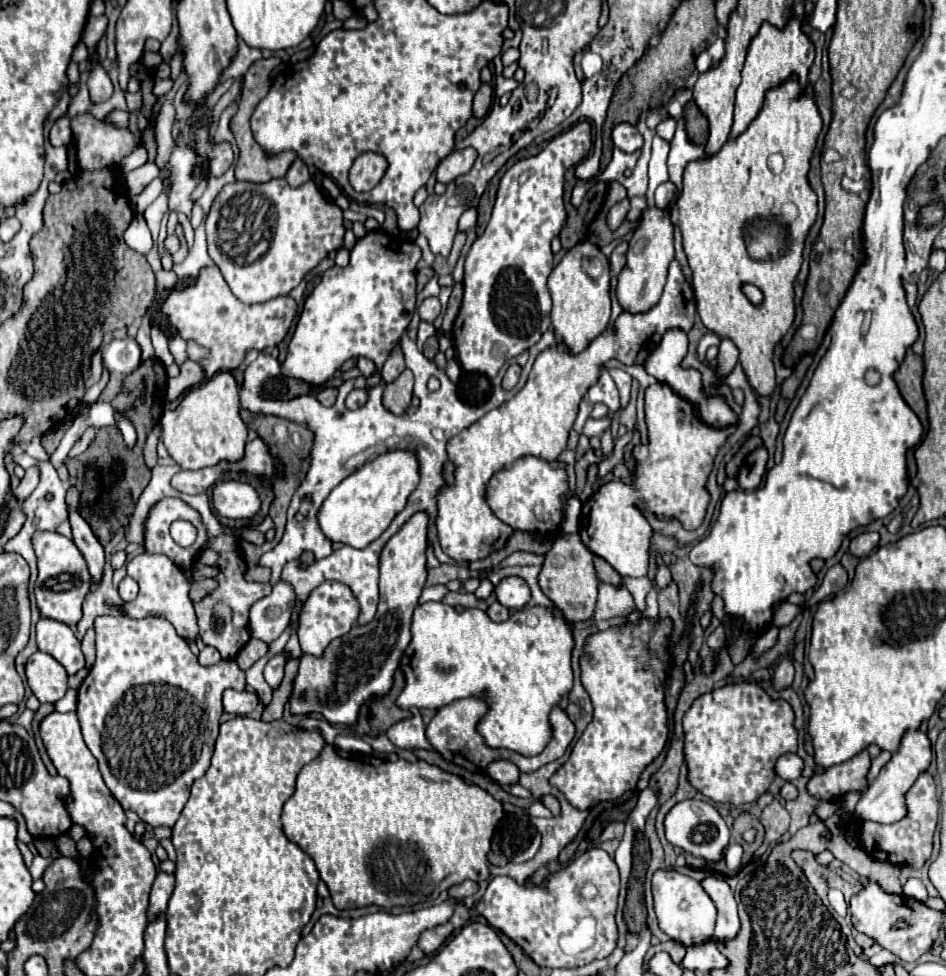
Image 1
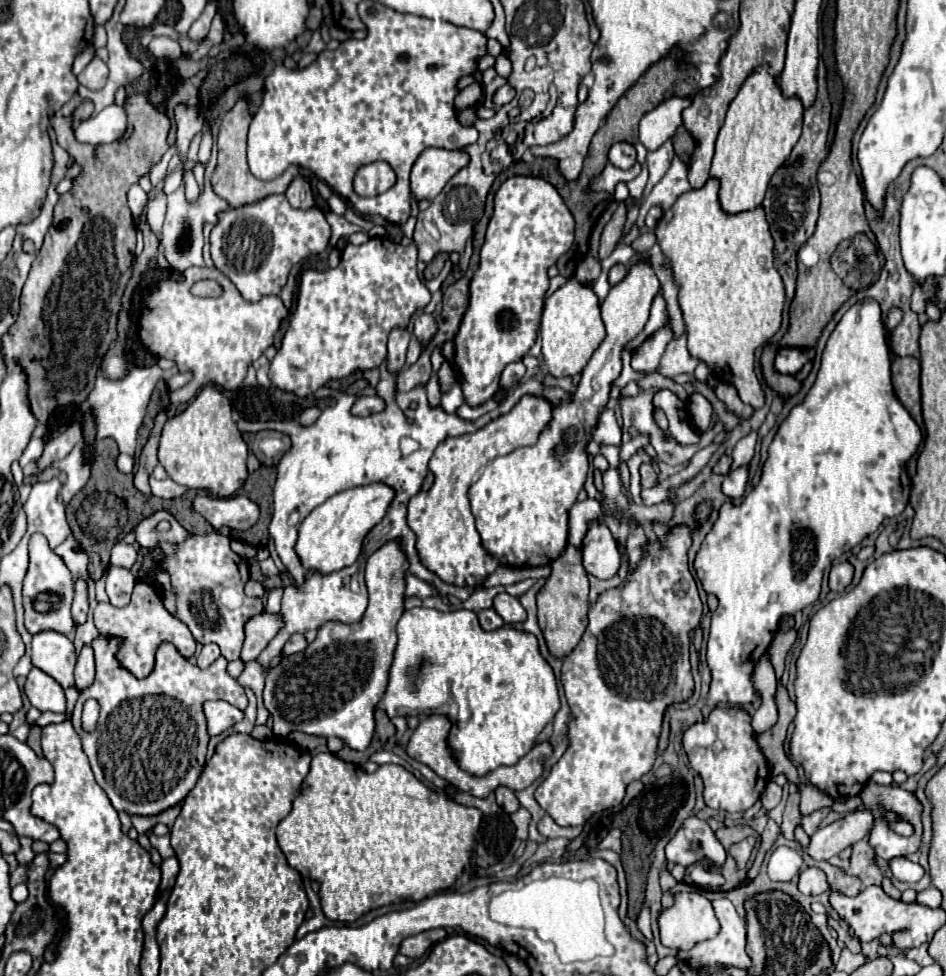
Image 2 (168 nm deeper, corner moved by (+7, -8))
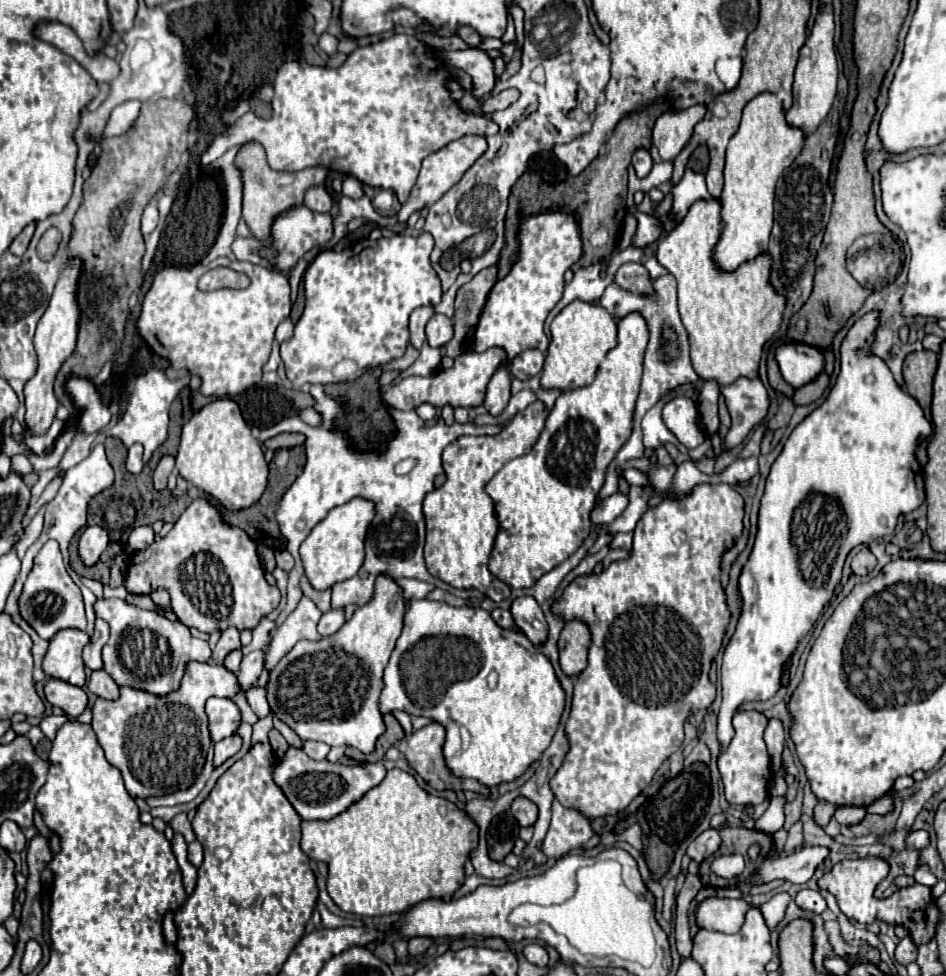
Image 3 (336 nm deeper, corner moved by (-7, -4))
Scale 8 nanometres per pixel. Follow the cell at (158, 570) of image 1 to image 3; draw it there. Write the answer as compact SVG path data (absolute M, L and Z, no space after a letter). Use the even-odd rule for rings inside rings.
M120 598L98 600L94 604L96 616L110 624L110 640L102 648L104 670L120 684L150 690L152 694L168 694L178 688L186 662L210 660L210 646L206 640L194 638L186 626L168 620L156 610L142 610Z

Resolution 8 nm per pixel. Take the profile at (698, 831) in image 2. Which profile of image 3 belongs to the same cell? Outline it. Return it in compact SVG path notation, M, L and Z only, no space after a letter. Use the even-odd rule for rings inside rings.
M708 828L708 830L704 830L694 842L690 842L686 854L688 854L692 860L702 862L704 858L708 858L708 856L712 856L712 854L718 852L720 842L722 842L722 840L720 840L718 830L716 830L716 828Z

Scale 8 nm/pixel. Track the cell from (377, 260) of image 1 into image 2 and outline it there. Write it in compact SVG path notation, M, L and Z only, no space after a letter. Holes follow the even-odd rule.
M370 238L366 244L352 246L342 254L336 268L314 270L306 268L300 276L296 310L284 334L282 346L270 362L270 380L274 386L296 396L308 396L324 386L330 378L346 378L356 370L378 368L386 360L386 340L392 328L408 326L410 316L430 302L430 290L416 272L418 248L416 244L396 244L388 238Z

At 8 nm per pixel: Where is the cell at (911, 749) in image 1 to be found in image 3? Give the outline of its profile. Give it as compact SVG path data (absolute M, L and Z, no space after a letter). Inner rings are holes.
M806 846L790 856L778 854L774 860L766 860L758 870L756 876L750 878L748 882L762 884L770 880L788 880L792 884L806 884L816 866L824 862L824 858L830 854L830 848L826 846Z

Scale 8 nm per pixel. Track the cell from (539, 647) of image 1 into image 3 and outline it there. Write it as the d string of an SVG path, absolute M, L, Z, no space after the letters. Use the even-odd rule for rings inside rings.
M426 598L410 600L404 616L404 630L384 670L380 712L386 714L404 710L408 714L426 716L444 724L444 758L456 776L476 778L488 788L522 776L524 770L548 748L564 712L566 694L556 678L550 658L544 656L532 642L530 648L524 648L520 644L524 640L520 638L526 636L520 630L500 628L492 620L490 612L482 608L454 608L446 602L432 602ZM474 644L480 650L480 662L474 662ZM492 670L498 674L498 686L494 690L490 690L484 680Z

